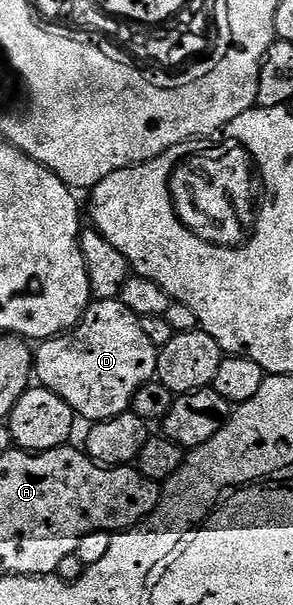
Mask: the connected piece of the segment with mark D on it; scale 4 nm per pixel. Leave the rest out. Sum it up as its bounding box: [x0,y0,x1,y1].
[34,298,157,422]

